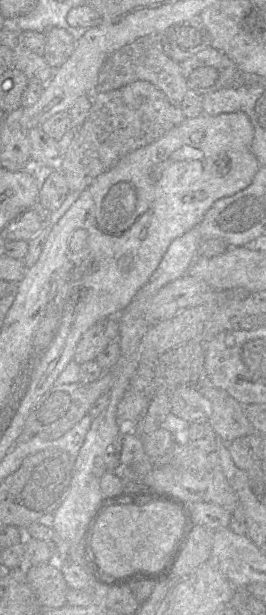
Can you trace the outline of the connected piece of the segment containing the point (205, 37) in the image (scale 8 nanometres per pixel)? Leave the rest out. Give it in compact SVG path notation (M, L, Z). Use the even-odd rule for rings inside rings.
M200 17L174 24L160 34L168 56L180 63L211 47L211 35Z

